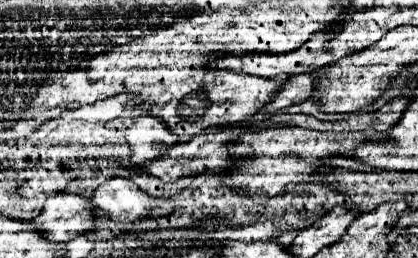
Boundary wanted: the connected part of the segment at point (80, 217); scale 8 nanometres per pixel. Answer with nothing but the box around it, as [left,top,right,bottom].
[31,192,95,242]

